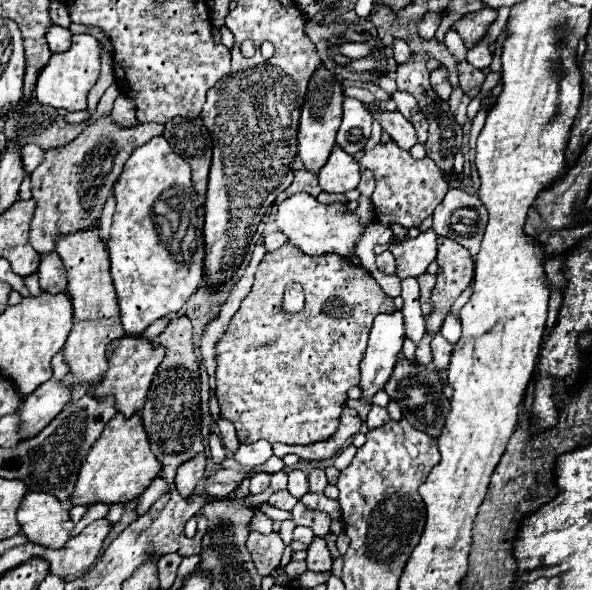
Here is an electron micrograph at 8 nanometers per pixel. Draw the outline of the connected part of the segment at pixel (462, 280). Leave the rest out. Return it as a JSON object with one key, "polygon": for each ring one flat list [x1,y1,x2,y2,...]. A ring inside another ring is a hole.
{"polygon":[[443,236,437,238,437,284,431,290,431,314,427,316,427,334,439,334,451,304,473,280,473,258,465,246]]}

